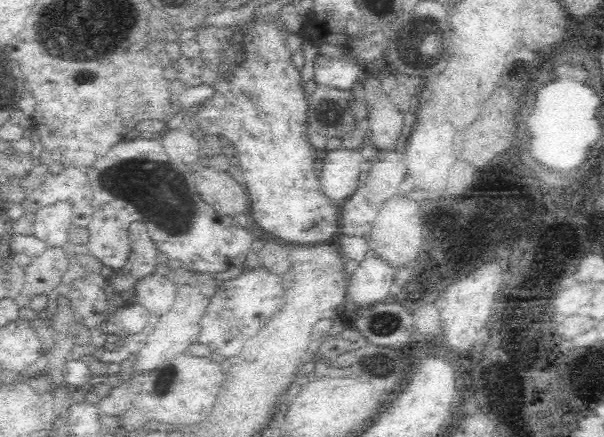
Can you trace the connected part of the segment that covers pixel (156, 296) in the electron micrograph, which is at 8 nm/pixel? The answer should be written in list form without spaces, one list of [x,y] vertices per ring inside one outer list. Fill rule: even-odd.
[[[142,277],[134,285],[135,303],[138,303],[149,315],[161,316],[175,302],[175,293],[164,285],[164,277]]]

